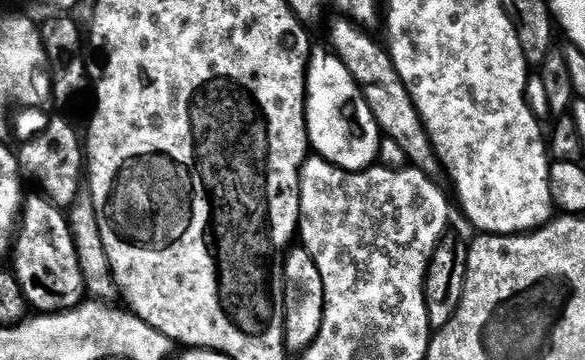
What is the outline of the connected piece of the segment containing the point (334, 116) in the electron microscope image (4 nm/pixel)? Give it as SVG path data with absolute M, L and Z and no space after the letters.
M312 47L311 61L307 64L307 137L314 155L344 168L347 172L361 172L370 168L379 159L379 141L381 133L379 124L373 118L373 110L369 110L369 102L365 102L359 84L349 74L345 62L331 51L330 47Z

